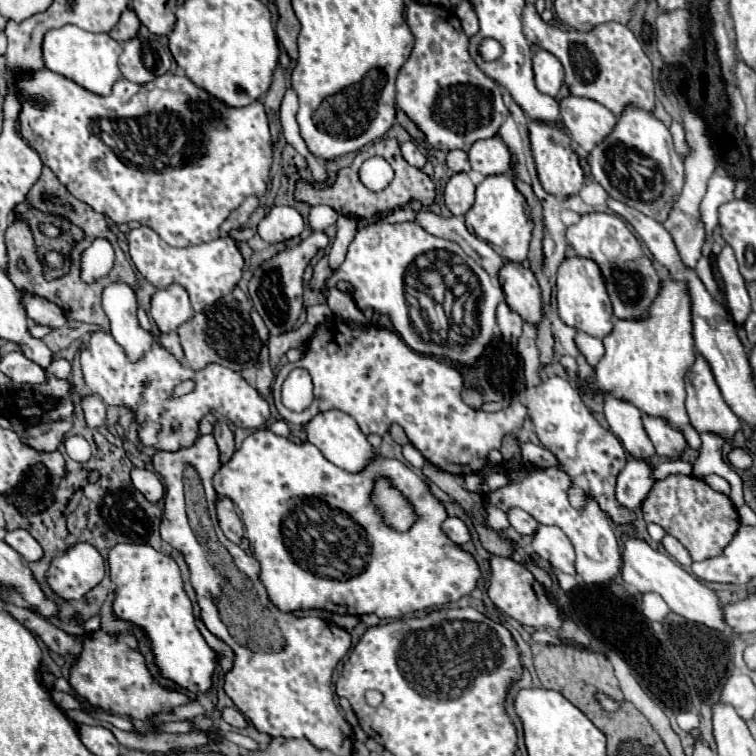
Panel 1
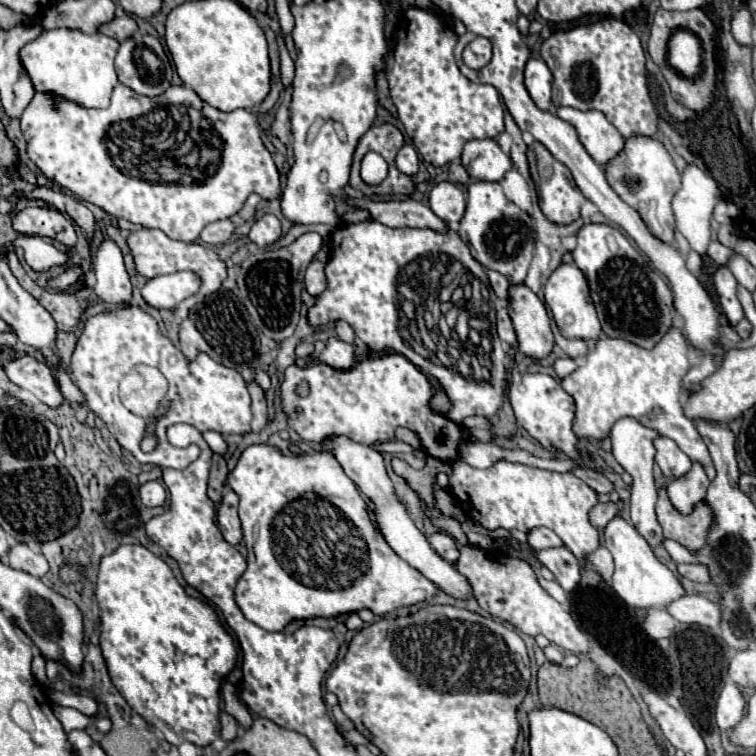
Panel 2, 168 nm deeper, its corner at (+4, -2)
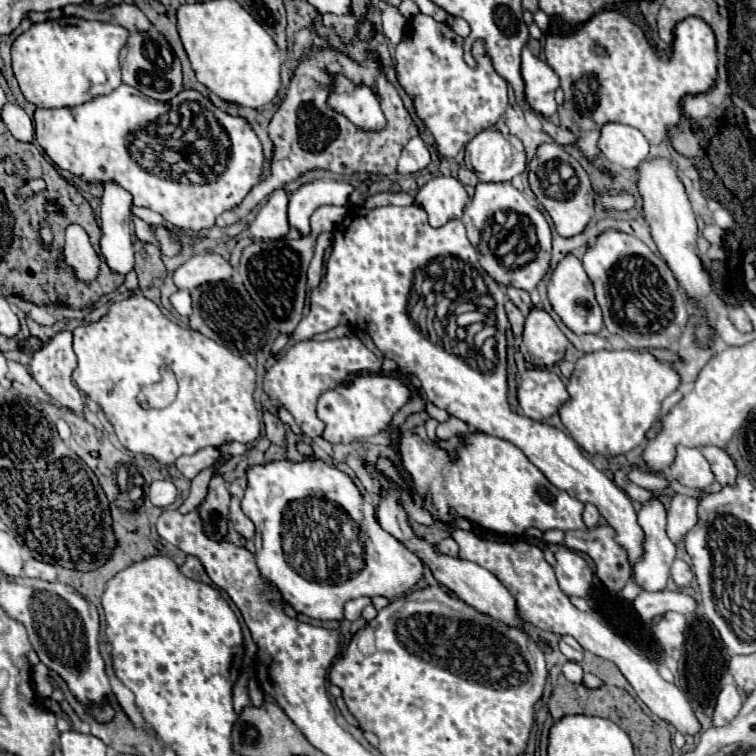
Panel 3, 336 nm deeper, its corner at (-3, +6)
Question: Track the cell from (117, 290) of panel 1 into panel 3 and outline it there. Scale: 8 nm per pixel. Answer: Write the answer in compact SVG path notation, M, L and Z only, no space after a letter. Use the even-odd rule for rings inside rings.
M114 181L104 183L102 195L102 253L112 271L126 275L134 267L134 247L130 239L130 217L132 217L132 195Z

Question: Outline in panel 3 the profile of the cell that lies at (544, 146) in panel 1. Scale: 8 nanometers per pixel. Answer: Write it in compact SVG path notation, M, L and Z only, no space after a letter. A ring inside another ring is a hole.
M556 143L540 145L536 157L530 161L528 181L536 199L552 217L554 229L560 237L574 237L586 229L590 217L594 215L594 189L584 167L564 147Z

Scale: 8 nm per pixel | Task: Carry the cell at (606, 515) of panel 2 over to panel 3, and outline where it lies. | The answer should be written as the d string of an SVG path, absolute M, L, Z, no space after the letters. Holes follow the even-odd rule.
M586 505L584 507L584 513L582 513L582 519L584 519L584 525L590 529L590 527L596 527L598 525L598 519L600 519L600 513L594 505Z

